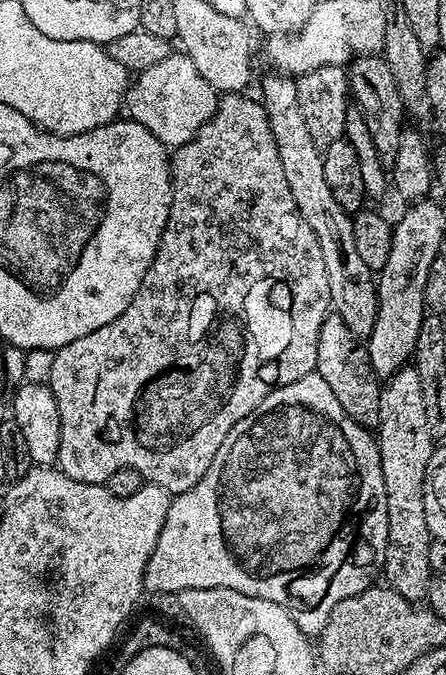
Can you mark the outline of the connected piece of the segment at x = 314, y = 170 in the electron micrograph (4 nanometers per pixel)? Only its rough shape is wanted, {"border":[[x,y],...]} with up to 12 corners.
{"border":[[295,79],[258,99],[296,209],[326,261],[335,315],[374,330],[377,281],[334,202]]}

